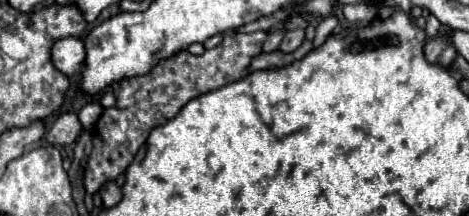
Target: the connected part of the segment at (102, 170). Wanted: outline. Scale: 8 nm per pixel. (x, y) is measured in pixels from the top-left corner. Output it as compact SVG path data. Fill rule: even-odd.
M255 31L249 35L225 35L221 45L207 49L203 55L193 55L189 51L179 51L177 55L159 61L147 75L123 79L119 83L117 103L105 109L97 121L93 133L93 151L85 167L85 191L95 195L105 181L117 179L127 165L137 155L139 147L147 141L151 129L173 119L187 101L199 97L201 93L219 89L227 83L243 79L251 73L251 61L261 53L261 45L267 39L267 31ZM123 131L123 137L121 137Z

